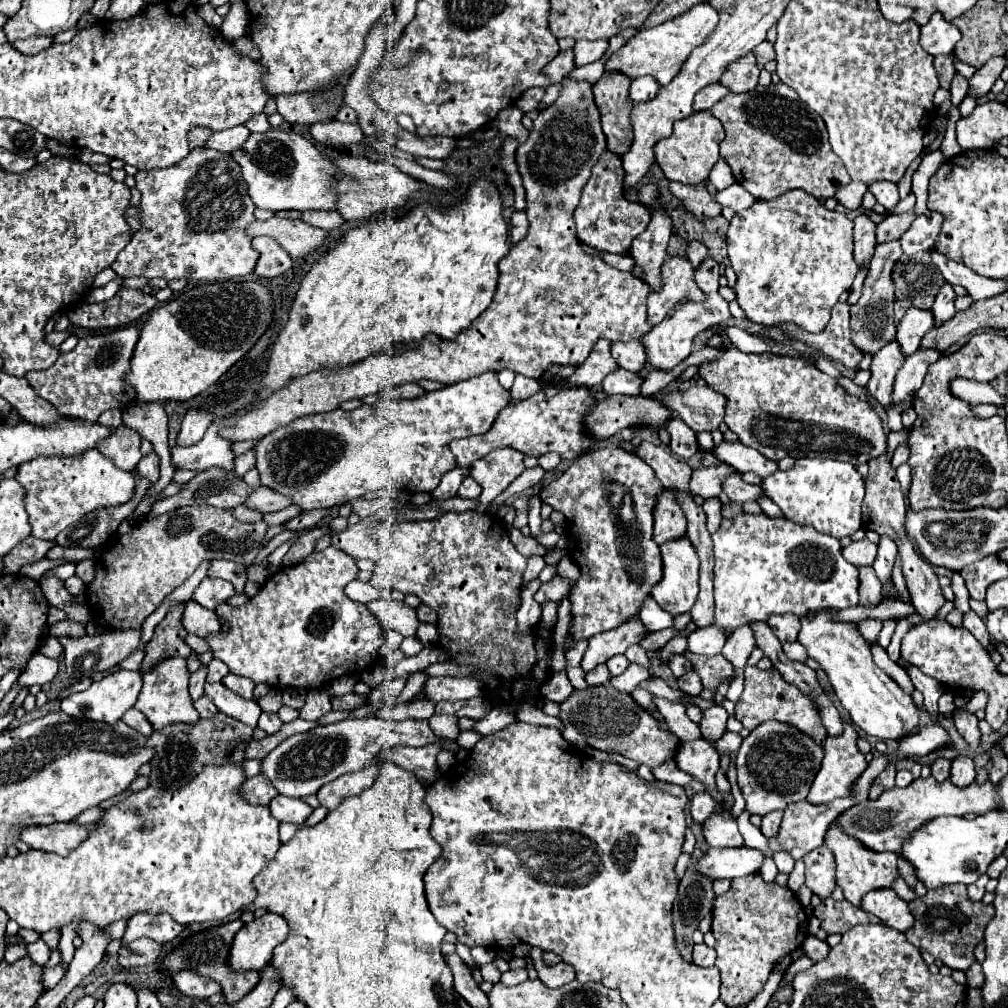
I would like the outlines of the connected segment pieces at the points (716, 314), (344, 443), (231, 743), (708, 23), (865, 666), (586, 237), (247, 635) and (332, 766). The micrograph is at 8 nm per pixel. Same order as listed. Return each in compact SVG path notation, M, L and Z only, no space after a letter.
M710 257L708 261L704 261L704 265L700 265L696 269L696 283L700 285L700 289L704 289L708 293L708 301L702 303L694 303L694 301L682 301L680 305L676 305L676 309L672 309L672 313L668 313L656 327L650 329L650 333L646 333L646 337L642 339L646 355L648 355L648 363L654 369L660 371L672 371L674 367L678 367L688 355L690 355L690 345L694 341L694 337L712 327L712 325L720 325L720 323L728 323L732 321L732 313L728 309L728 303L720 297L718 293L718 263Z
M486 371L478 377L444 385L438 391L426 391L414 399L386 401L380 399L374 405L362 405L354 411L334 409L328 413L308 415L284 425L258 441L254 447L256 469L260 473L260 485L288 497L292 505L300 507L302 513L314 509L330 509L362 497L366 491L434 491L442 475L454 469L452 453L448 443L454 439L486 433L492 427L492 421L510 403L510 393L500 385L494 371Z
M216 713L210 719L200 719L194 725L174 723L164 729L154 731L148 737L148 747L156 747L156 757L152 763L150 785L162 789L178 789L186 785L196 773L200 773L202 765L222 765L226 761L244 761L244 749L252 739L252 729L224 713Z
M700 3L700 5L692 7L690 11L678 15L670 21L664 21L658 27L636 33L632 39L628 39L624 43L622 49L612 53L612 57L606 61L606 73L620 71L632 79L642 77L642 75L652 75L652 77L656 77L656 81L660 85L668 85L682 69L688 55L710 37L710 33L716 29L718 21L720 21L720 11L716 11L708 3Z
M826 609L814 613L812 617L800 617L802 629L798 633L798 641L806 647L808 655L826 671L836 697L850 713L854 725L880 739L896 739L904 733L910 733L920 721L918 707L914 705L912 697L904 693L900 685L872 661L870 641L860 635L858 623L838 621L836 615L838 609Z
M604 151L596 165L592 167L592 175L582 189L582 197L578 207L574 209L576 233L578 239L590 247L608 251L608 253L624 253L632 247L632 241L644 233L650 223L650 213L644 205L626 199L624 195L624 169L622 161L616 153Z
M332 547L320 553L314 551L302 563L276 571L262 585L258 595L242 607L232 609L226 603L218 605L216 613L220 619L226 619L230 623L230 631L208 637L206 641L210 645L210 651L216 659L222 659L228 665L230 673L250 677L254 683L268 683L278 689L324 687L336 677L360 673L368 667L370 659L378 657L378 649L384 643L384 629L364 603L356 603L344 595L346 583L354 581L356 573L356 561Z
M380 717L344 719L338 723L316 727L306 733L298 733L284 739L274 751L270 751L262 759L262 773L268 775L268 779L278 789L278 793L290 795L290 797L304 797L304 795L314 795L316 789L320 789L320 785L326 785L328 781L334 781L344 773L354 773L364 769L366 765L372 763L376 753L384 749L390 749L396 745L424 747L434 743L442 743L442 747L448 751L462 749L458 747L456 741L436 737L434 731L428 727L428 721L416 721L416 719L392 721L392 719L380 719Z

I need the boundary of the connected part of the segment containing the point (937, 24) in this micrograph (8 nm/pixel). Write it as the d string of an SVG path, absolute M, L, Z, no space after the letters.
M936 13L920 29L920 45L924 51L936 55L952 55L954 45L960 41L962 33L956 25L948 23L940 13Z

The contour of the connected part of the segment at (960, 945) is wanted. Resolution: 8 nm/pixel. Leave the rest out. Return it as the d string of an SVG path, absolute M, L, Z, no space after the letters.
M942 885L930 889L924 897L916 897L908 903L914 915L914 925L904 933L906 939L920 951L934 955L940 963L950 969L966 971L974 961L974 947L982 941L984 929L994 917L994 907L982 901L970 901L966 895L966 885Z

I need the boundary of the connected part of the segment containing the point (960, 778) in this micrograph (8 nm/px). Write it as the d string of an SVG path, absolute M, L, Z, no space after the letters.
M958 755L952 759L952 783L960 785L960 787L966 787L970 785L970 781L976 777L976 771L974 771L974 761L970 757L964 757L964 755Z

